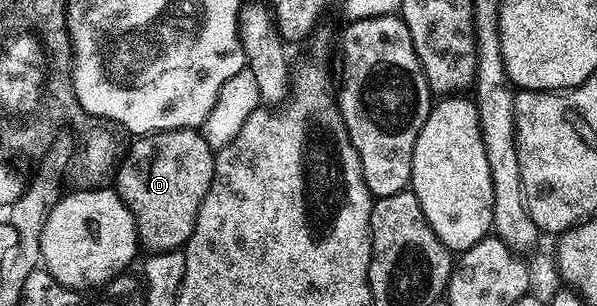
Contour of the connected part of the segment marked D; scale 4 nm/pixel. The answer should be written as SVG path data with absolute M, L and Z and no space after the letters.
M196 129L159 130L136 139L117 170L115 189L137 225L137 240L149 252L180 251L195 228L203 196L211 188L214 151Z

